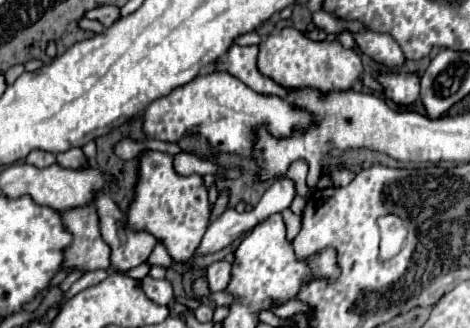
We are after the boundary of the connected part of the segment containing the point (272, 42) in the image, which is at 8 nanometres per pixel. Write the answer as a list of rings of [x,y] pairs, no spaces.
[[[284,28],[282,32],[270,36],[264,44],[260,44],[258,70],[260,74],[274,80],[282,88],[288,88],[288,90],[314,88],[326,94],[326,92],[352,90],[356,84],[360,84],[362,60],[354,50],[346,50],[338,40],[312,42],[296,28]]]

